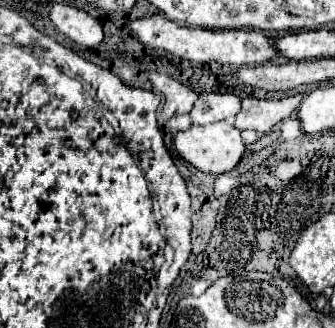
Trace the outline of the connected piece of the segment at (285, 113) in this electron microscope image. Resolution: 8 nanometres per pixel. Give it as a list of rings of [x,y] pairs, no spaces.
[[[296,94],[296,96],[284,98],[284,100],[280,100],[280,102],[276,102],[276,100],[244,98],[244,100],[242,100],[242,110],[240,110],[238,116],[236,116],[236,128],[240,128],[240,130],[250,128],[250,130],[256,130],[256,132],[266,134],[266,132],[270,132],[280,120],[284,120],[284,118],[288,118],[292,112],[296,112],[298,106],[300,106],[300,102],[302,102],[302,94]]]

